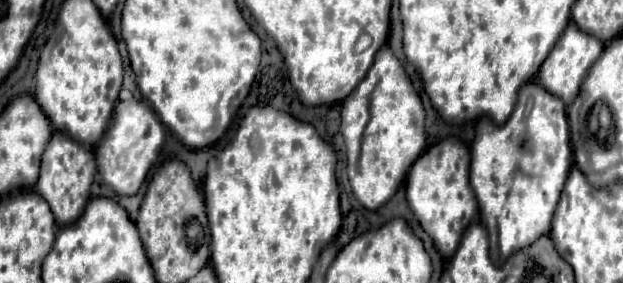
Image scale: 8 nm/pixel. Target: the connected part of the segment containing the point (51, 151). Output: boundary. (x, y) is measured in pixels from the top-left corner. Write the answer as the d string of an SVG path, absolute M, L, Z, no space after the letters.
M53 132L43 152L41 174L39 174L35 188L49 202L57 224L69 224L81 216L81 210L85 208L89 200L89 188L93 182L93 174L95 174L93 152L85 148L81 142L69 138L65 132Z

